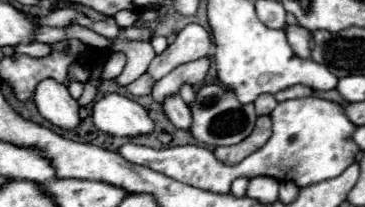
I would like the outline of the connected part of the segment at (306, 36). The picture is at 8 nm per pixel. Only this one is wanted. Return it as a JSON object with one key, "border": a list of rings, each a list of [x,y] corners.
{"border":[[[287,25],[285,27],[285,35],[287,35],[287,41],[291,45],[291,49],[303,57],[303,59],[309,59],[311,57],[311,49],[309,49],[309,41],[313,39],[313,33],[301,25]]]}

